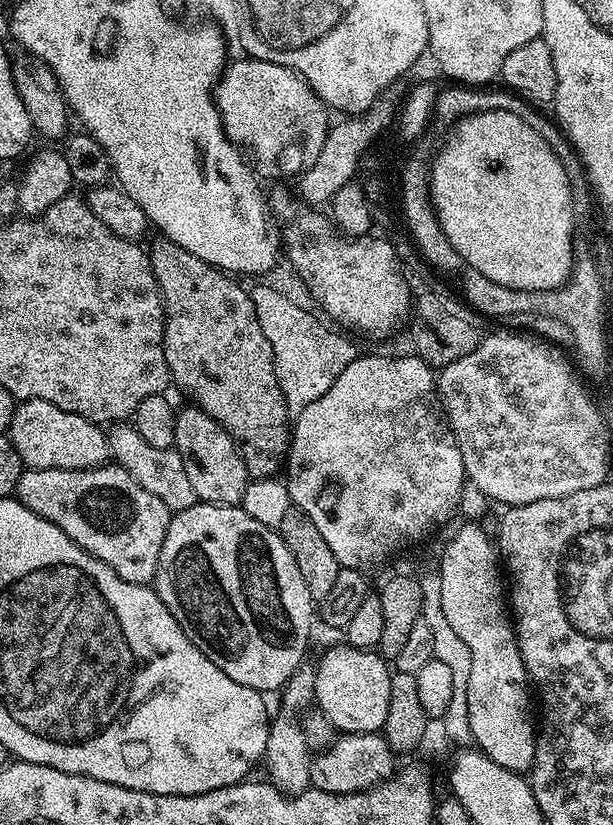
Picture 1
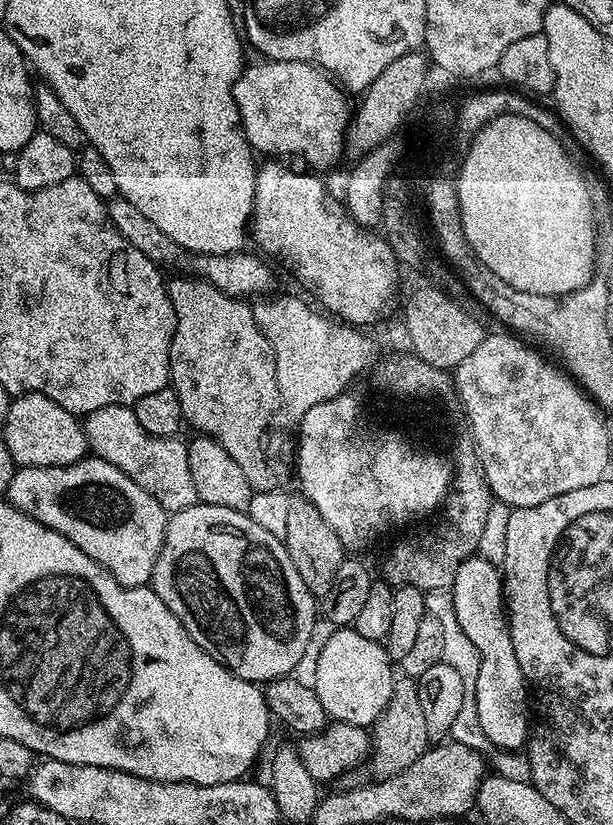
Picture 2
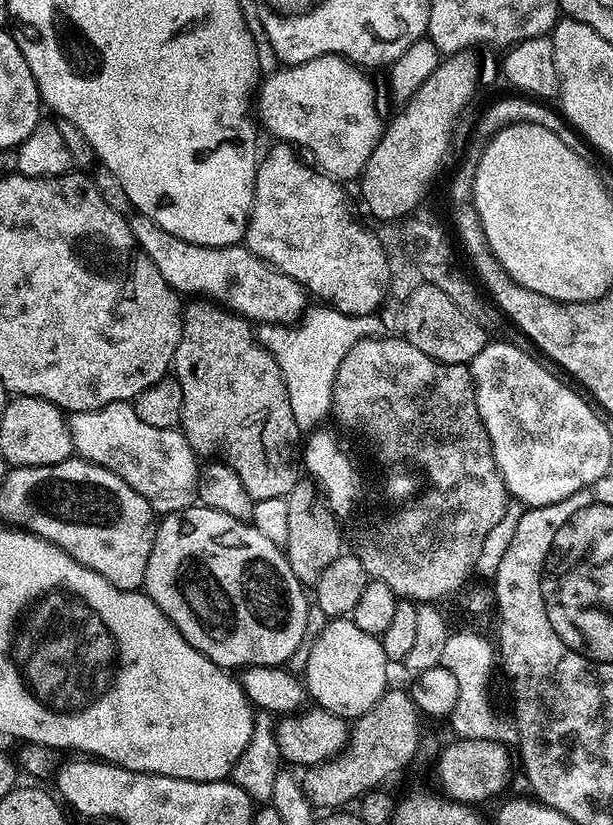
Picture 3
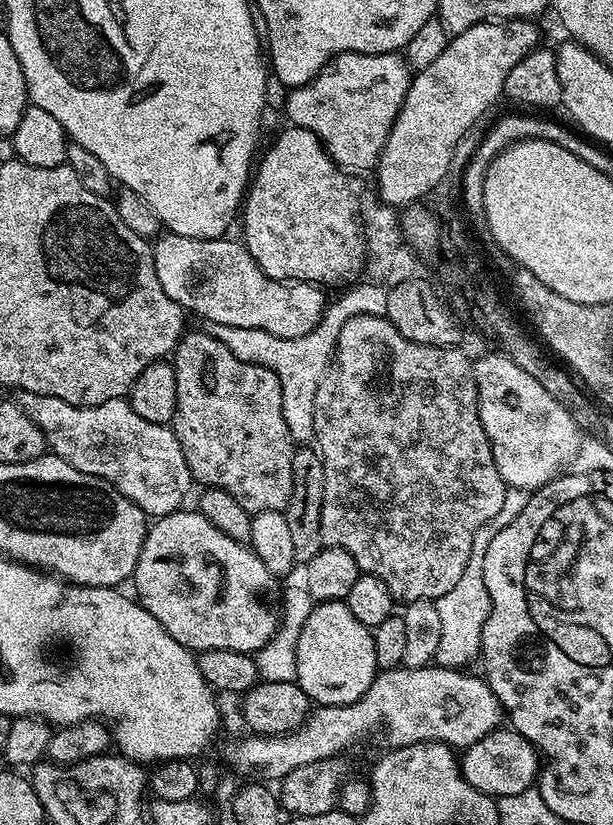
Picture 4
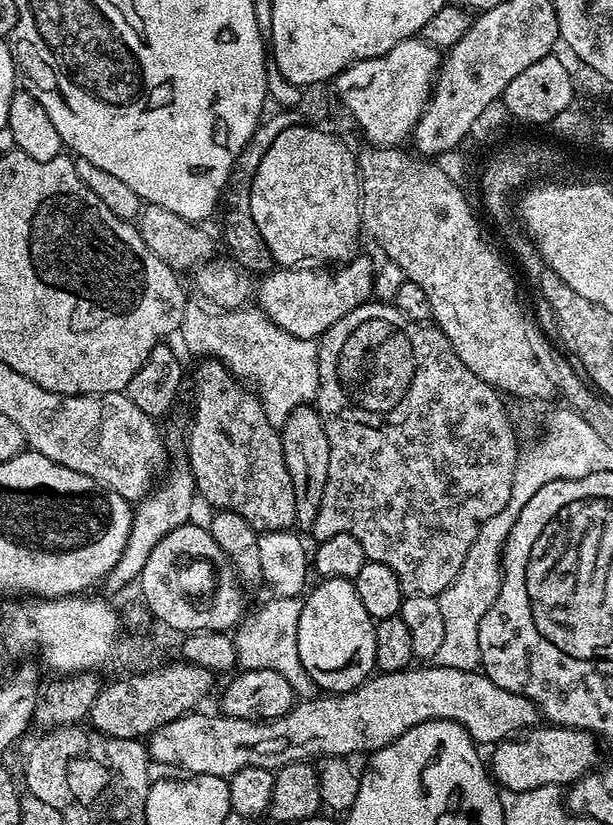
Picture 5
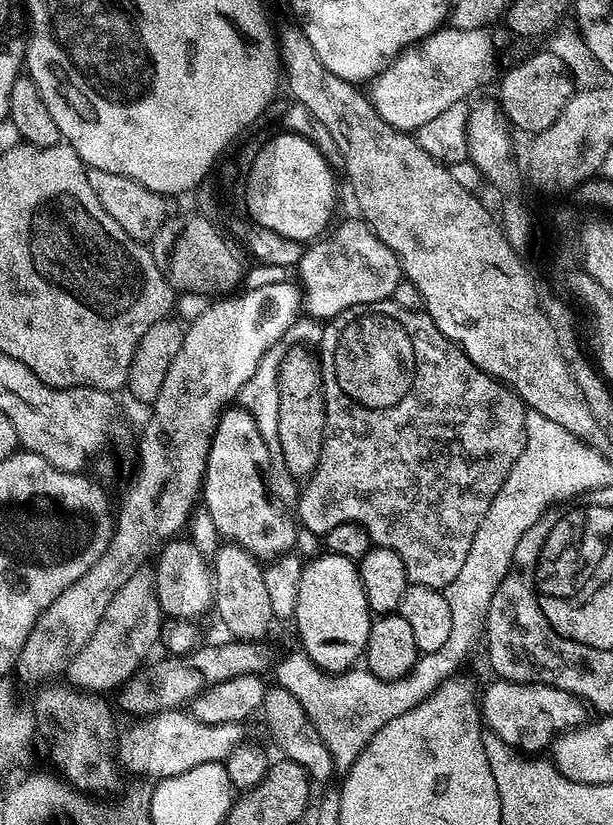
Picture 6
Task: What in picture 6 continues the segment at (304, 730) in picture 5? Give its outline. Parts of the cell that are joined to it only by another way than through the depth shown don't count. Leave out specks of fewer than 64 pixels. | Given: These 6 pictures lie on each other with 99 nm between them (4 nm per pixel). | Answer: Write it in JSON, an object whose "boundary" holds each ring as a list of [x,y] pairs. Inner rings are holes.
{"boundary":[[[493,679],[493,684],[485,690],[479,701],[483,723],[487,731],[493,732],[502,742],[524,754],[540,754],[553,743],[554,737],[561,732],[569,732],[572,728],[579,728],[585,723],[586,706],[583,701],[572,696],[569,692],[552,688],[548,684],[514,684],[510,680]],[[188,710],[174,712],[159,712],[157,716],[141,719],[128,733],[121,735],[118,740],[118,760],[125,769],[137,772],[140,776],[154,776],[153,778],[173,777],[184,774],[188,770],[201,766],[202,763],[227,761],[231,752],[237,751],[237,725],[234,724],[207,724]]]}

